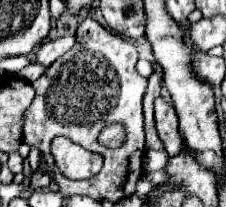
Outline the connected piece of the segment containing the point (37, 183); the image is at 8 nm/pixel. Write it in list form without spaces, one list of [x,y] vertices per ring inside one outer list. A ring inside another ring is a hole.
[[[41,170],[33,172],[33,174],[31,174],[31,178],[29,178],[29,186],[31,186],[33,190],[45,188],[45,186],[49,186],[49,182],[51,182],[51,176],[49,176],[47,172],[41,172]]]

